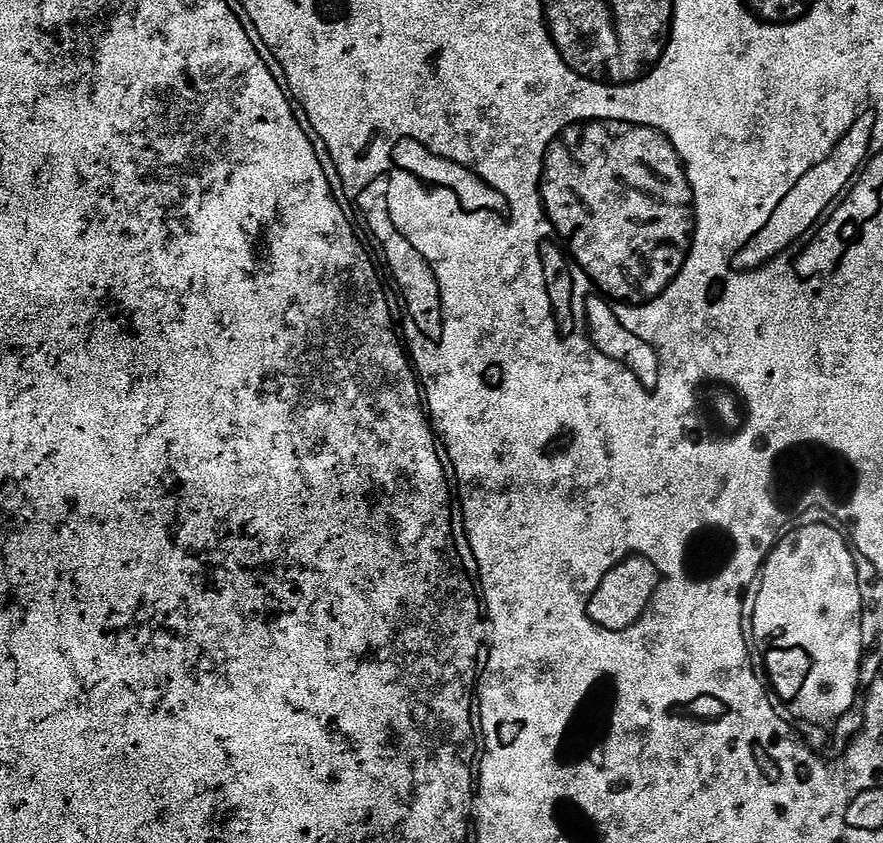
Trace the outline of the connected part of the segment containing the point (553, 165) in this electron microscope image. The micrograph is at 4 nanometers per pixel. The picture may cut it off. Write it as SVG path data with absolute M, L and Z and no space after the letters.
M581 117L576 121L563 124L557 132L553 133L553 137L545 145L544 152L539 154L536 177L535 201L541 206L541 215L544 216L544 224L547 225L548 242L563 259L565 265L572 267L574 274L582 278L594 296L596 296L596 280L598 280L604 290L608 290L614 296L622 296L624 302L630 302L637 308L640 302L648 304L655 296L660 296L674 282L692 248L692 235L696 232L696 203L694 190L690 186L688 175L684 173L684 163L666 138L666 134L654 130L654 126L646 124L642 118Z

